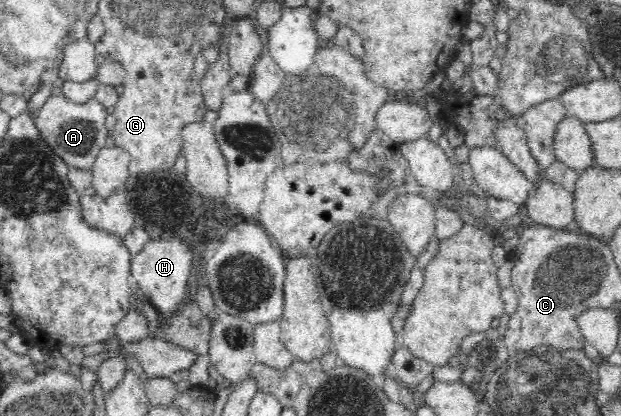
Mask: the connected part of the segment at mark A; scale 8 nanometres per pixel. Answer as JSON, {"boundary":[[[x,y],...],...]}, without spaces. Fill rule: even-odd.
{"boundary":[[[52,95],[48,101],[34,113],[35,129],[53,152],[62,159],[66,166],[91,170],[98,152],[106,147],[110,135],[111,121],[107,109],[98,99],[86,103],[73,103],[62,95]]]}

